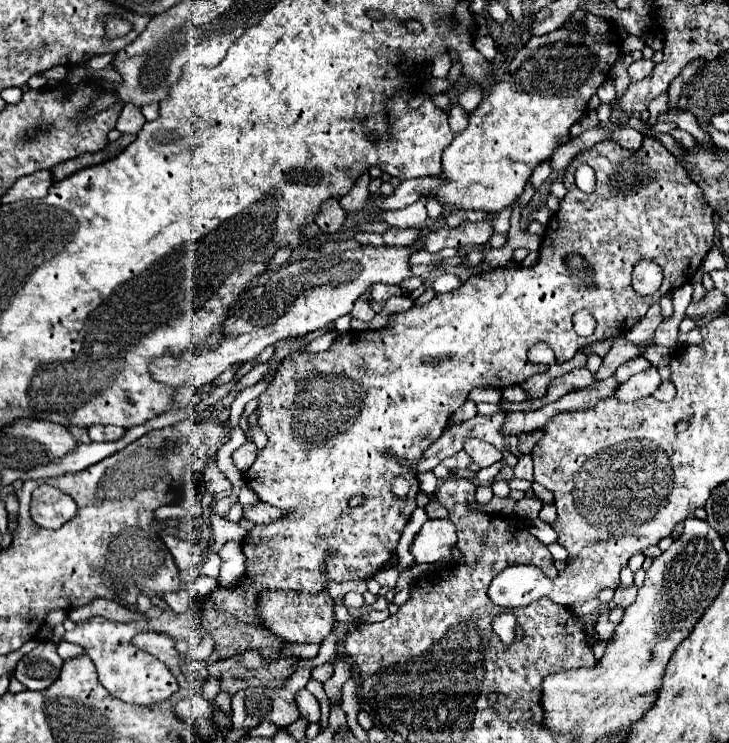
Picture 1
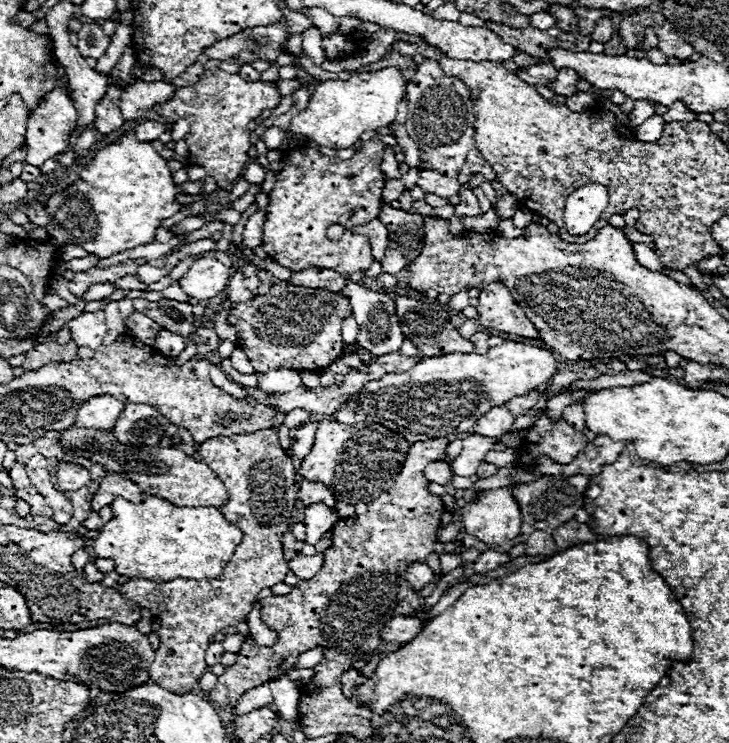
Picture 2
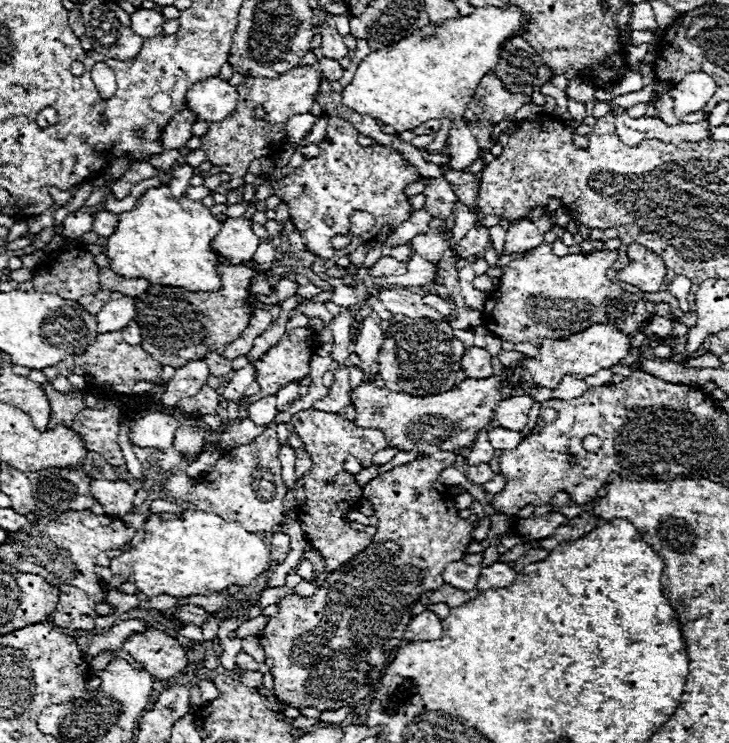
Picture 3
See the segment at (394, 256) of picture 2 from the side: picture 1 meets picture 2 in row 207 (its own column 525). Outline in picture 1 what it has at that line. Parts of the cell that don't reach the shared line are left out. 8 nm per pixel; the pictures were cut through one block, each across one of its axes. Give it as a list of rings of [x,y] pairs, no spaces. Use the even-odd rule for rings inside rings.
[[[536,374],[528,382],[524,382],[522,388],[530,394],[530,398],[542,398],[546,394],[546,376],[544,374]]]

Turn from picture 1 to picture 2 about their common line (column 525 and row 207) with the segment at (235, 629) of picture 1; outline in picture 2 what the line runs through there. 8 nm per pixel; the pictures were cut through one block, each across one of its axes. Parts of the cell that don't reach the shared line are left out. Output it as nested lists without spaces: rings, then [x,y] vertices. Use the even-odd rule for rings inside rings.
[[[376,138],[364,142],[360,150],[350,160],[338,160],[334,156],[324,156],[314,148],[308,146],[294,146],[284,150],[286,166],[278,174],[276,186],[270,192],[270,204],[266,214],[266,226],[264,226],[264,250],[272,260],[276,260],[280,266],[290,268],[292,272],[300,272],[302,268],[334,268],[336,272],[350,274],[350,272],[366,272],[370,264],[374,262],[370,242],[364,234],[354,234],[352,226],[364,226],[370,220],[378,218],[378,212],[382,208],[382,190],[386,176],[380,170],[384,154],[384,144]],[[330,224],[344,224],[346,232],[344,238],[338,242],[328,240],[326,230]]]

